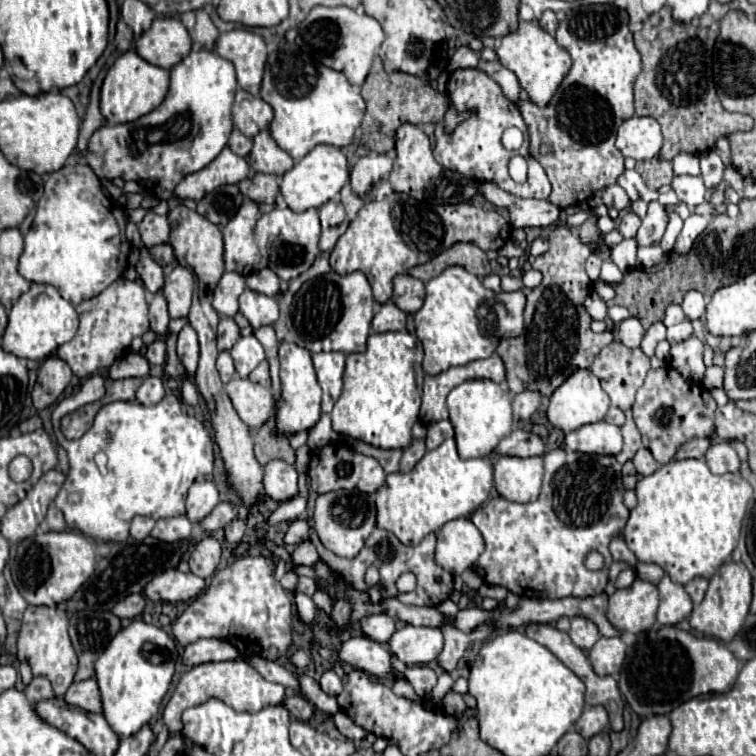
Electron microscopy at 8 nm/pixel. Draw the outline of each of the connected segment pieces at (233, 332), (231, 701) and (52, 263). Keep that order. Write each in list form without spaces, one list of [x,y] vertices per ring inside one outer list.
[[[220,317],[218,325],[218,351],[230,351],[240,339],[240,327],[230,317]]]
[[[234,659],[234,661],[212,661],[212,663],[202,663],[192,667],[182,675],[178,681],[170,701],[164,707],[164,723],[170,733],[180,733],[182,731],[182,711],[188,707],[196,707],[206,703],[208,699],[218,697],[226,705],[230,705],[236,711],[260,711],[266,705],[280,705],[284,699],[284,685],[266,681],[252,665],[248,665],[244,659]]]
[[[64,165],[60,171],[52,173],[44,185],[44,195],[38,201],[34,223],[24,237],[24,251],[20,255],[20,275],[28,279],[30,285],[52,285],[60,289],[62,297],[72,305],[100,295],[110,287],[124,271],[130,253],[130,243],[124,237],[124,223],[128,223],[126,213],[114,201],[110,201],[100,191],[100,181],[88,165]]]

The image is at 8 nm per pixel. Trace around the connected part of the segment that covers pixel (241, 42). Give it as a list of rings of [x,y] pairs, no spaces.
[[[232,29],[220,33],[220,37],[216,39],[216,53],[222,59],[234,63],[238,85],[248,93],[258,95],[268,55],[262,37],[246,29]]]

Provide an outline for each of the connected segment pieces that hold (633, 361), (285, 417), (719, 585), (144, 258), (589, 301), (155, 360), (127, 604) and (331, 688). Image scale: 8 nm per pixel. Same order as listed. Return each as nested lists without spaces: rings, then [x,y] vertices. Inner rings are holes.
[[[616,341],[600,351],[590,373],[598,377],[602,389],[608,393],[610,407],[626,411],[634,405],[636,391],[642,387],[648,369],[650,359],[642,349],[630,349]]]
[[[282,341],[280,343],[280,381],[282,381],[282,397],[276,403],[276,429],[278,433],[296,433],[302,429],[310,429],[320,419],[320,385],[314,373],[310,351],[298,347],[296,343]]]
[[[726,561],[718,569],[718,573],[710,579],[710,587],[706,591],[704,601],[698,607],[694,607],[694,611],[690,615],[690,625],[698,633],[704,633],[708,637],[714,637],[714,639],[728,643],[730,639],[734,639],[734,635],[744,625],[744,619],[750,611],[750,601],[752,601],[752,575],[750,575],[750,571],[740,561]]]
[[[142,249],[140,251],[140,261],[136,263],[136,271],[138,271],[138,275],[140,275],[142,283],[144,283],[144,289],[148,293],[154,295],[154,291],[160,291],[162,289],[164,271],[162,271],[162,267],[156,261],[152,261],[148,249]]]
[[[594,291],[586,297],[584,305],[586,305],[588,313],[592,315],[592,319],[606,319],[606,303]]]
[[[154,341],[146,351],[146,359],[152,365],[164,365],[164,361],[166,361],[166,345],[162,341]]]
[[[134,593],[134,595],[128,595],[126,599],[122,599],[122,603],[116,603],[112,613],[118,615],[120,619],[122,617],[138,617],[144,609],[144,597],[140,593]]]
[[[326,671],[320,677],[320,687],[322,687],[324,693],[328,693],[332,697],[338,697],[342,693],[342,679],[334,671]]]

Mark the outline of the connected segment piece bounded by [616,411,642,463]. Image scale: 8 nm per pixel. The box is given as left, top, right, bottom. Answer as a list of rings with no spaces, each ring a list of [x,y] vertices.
[[[626,411],[626,423],[624,423],[620,429],[622,429],[622,435],[624,435],[624,447],[622,447],[622,451],[616,455],[616,459],[618,459],[618,463],[626,463],[626,461],[630,461],[630,459],[636,455],[636,451],[642,447],[640,431],[636,429],[636,423],[634,423],[630,411]]]

